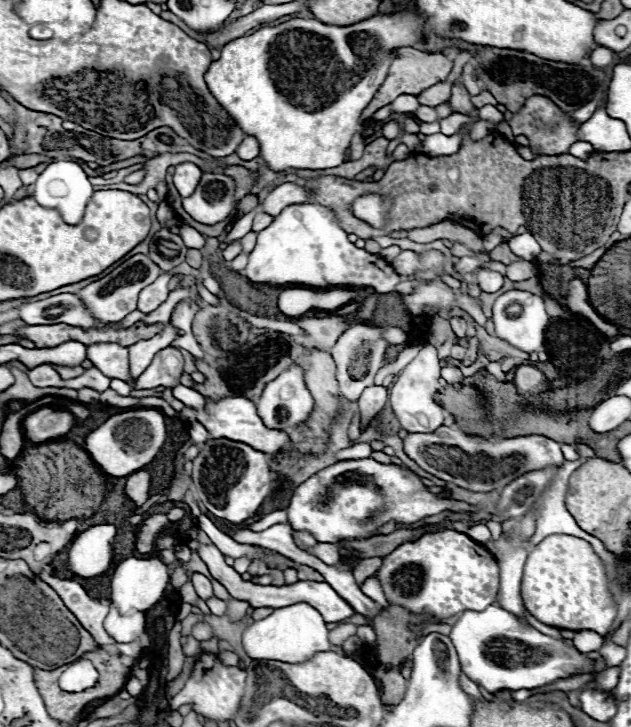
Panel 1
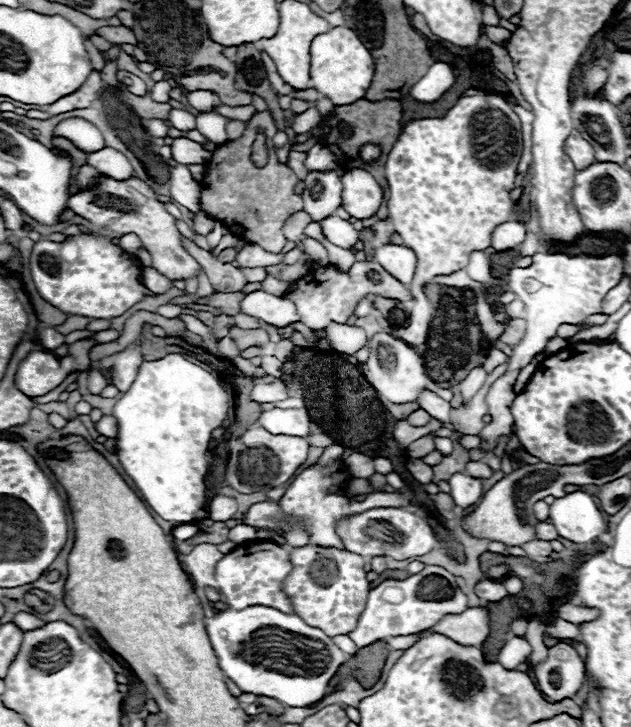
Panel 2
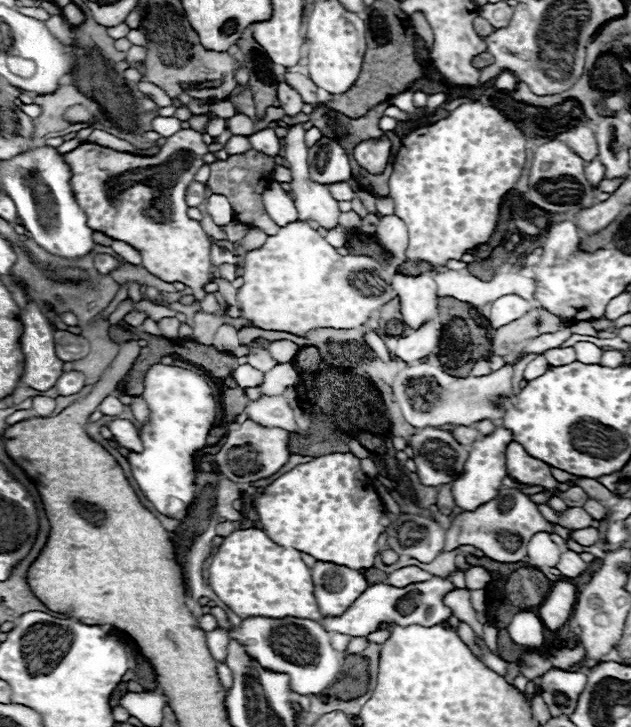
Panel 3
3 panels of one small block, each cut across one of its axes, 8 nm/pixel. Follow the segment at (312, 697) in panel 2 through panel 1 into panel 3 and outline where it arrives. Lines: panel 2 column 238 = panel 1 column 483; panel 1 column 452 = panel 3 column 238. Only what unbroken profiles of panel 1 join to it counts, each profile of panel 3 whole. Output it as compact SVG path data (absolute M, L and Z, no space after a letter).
M250 616L242 624L230 630L230 638L238 640L246 654L252 656L262 668L284 672L290 676L290 688L298 694L320 694L324 688L334 684L344 662L344 654L336 652L330 644L330 634L318 620L308 618L266 618Z

